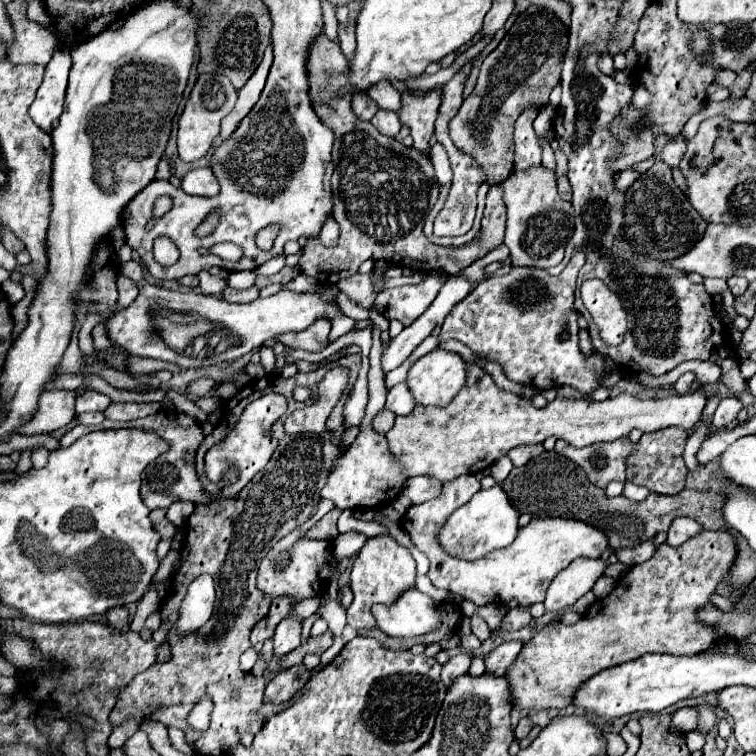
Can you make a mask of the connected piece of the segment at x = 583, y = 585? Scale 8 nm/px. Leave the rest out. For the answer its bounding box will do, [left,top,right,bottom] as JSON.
[543,553,618,610]

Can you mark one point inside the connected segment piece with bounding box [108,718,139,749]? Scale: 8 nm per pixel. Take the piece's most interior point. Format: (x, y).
(117, 738)

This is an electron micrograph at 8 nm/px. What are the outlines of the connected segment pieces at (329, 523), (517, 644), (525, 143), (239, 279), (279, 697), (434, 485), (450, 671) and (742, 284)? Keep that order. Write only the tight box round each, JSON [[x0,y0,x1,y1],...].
[[305,508,341,540],[485,640,523,676],[515,106,541,172],[227,272,255,290],[265,664,311,704],[401,476,441,504],[441,652,473,686],[727,276,749,298]]

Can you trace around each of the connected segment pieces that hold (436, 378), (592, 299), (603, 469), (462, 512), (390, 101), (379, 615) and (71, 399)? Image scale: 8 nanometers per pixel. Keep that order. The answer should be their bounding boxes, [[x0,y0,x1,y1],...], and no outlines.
[[405,348,467,406],[581,280,627,346],[555,438,633,488],[439,484,519,560],[369,82,401,112],[371,588,439,636],[19,390,75,434]]

